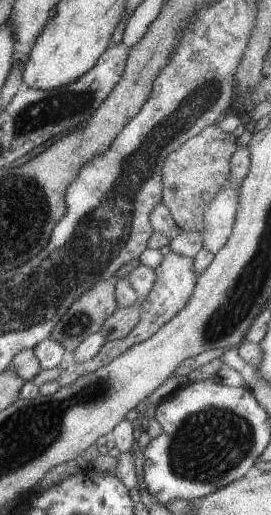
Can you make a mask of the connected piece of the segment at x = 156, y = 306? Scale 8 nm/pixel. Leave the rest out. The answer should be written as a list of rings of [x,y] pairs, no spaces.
[[[175,252],[169,253],[164,257],[161,265],[154,269],[156,273],[156,280],[150,292],[143,299],[142,312],[140,313],[140,320],[138,324],[129,330],[129,333],[125,334],[118,340],[107,340],[98,350],[97,353],[84,362],[71,362],[68,359],[64,359],[57,367],[46,370],[42,369],[37,373],[36,377],[31,382],[40,386],[46,381],[56,381],[59,385],[69,385],[73,383],[78,377],[90,374],[97,368],[108,364],[113,361],[117,356],[125,353],[131,346],[144,342],[149,339],[154,333],[157,333],[168,321],[171,321],[179,311],[181,311],[187,302],[190,300],[192,293],[194,292],[197,275],[193,269],[193,258],[185,257]]]

